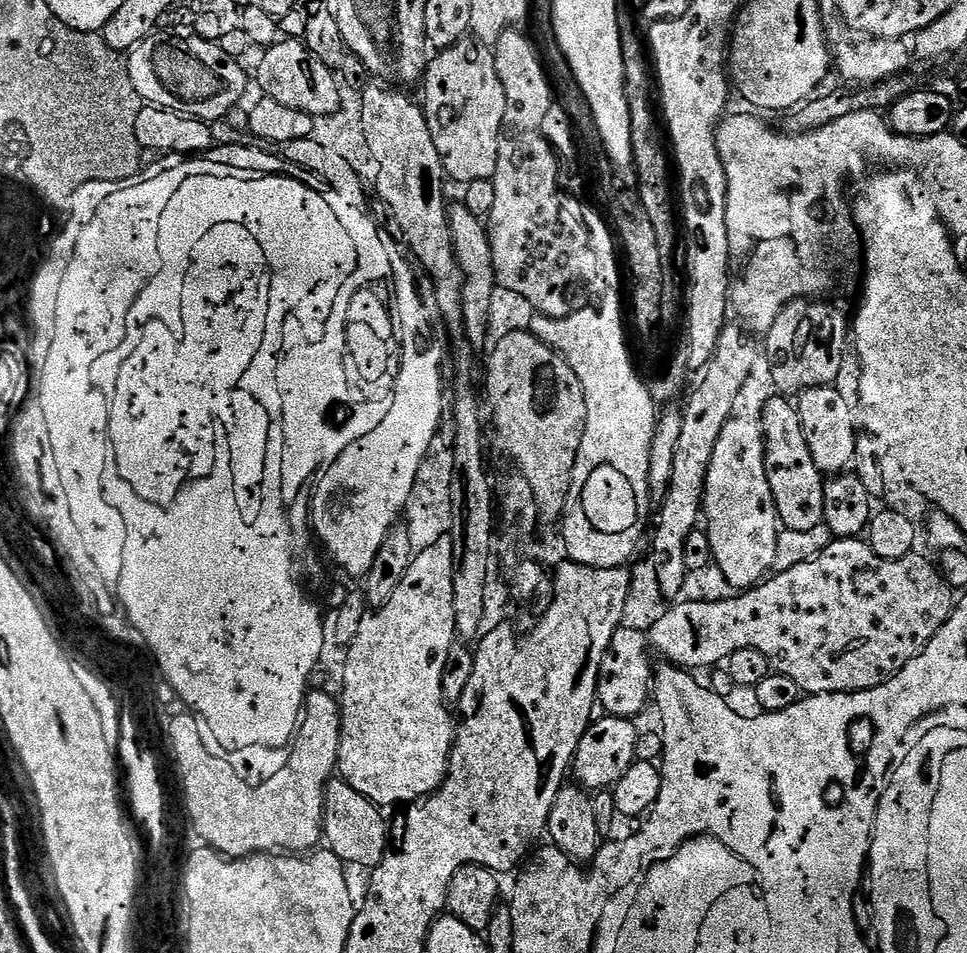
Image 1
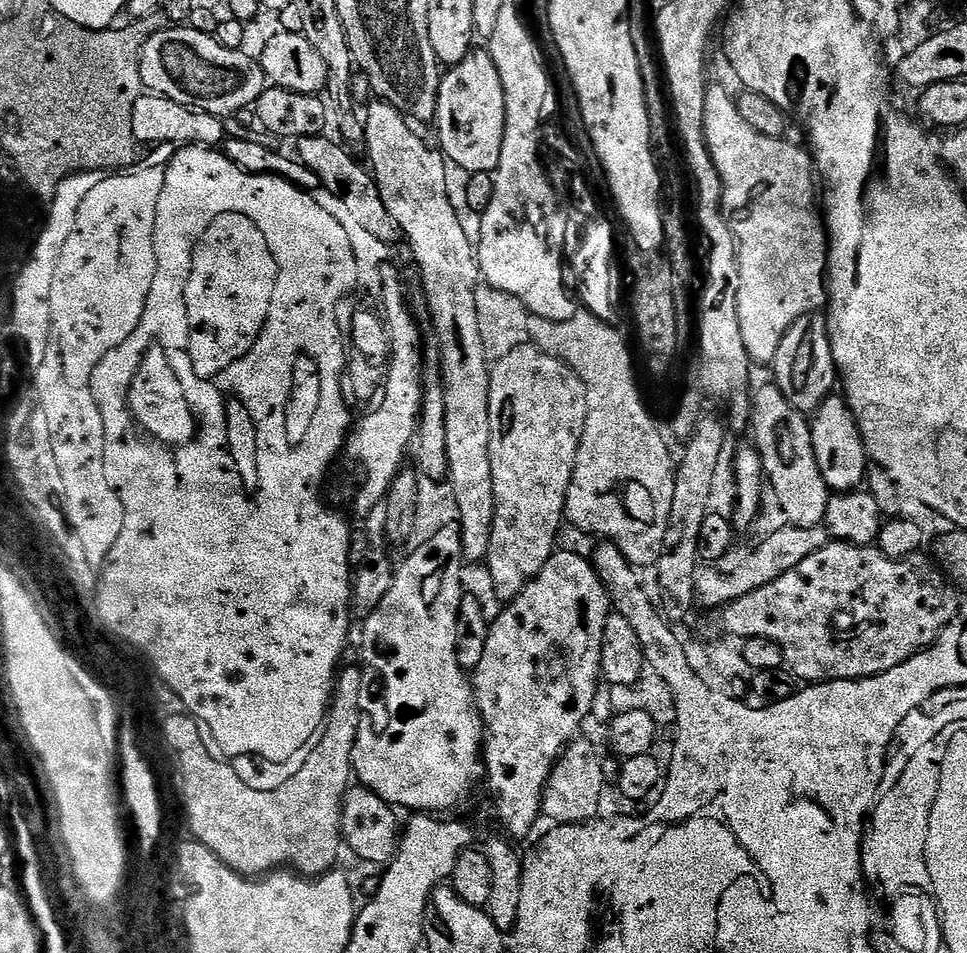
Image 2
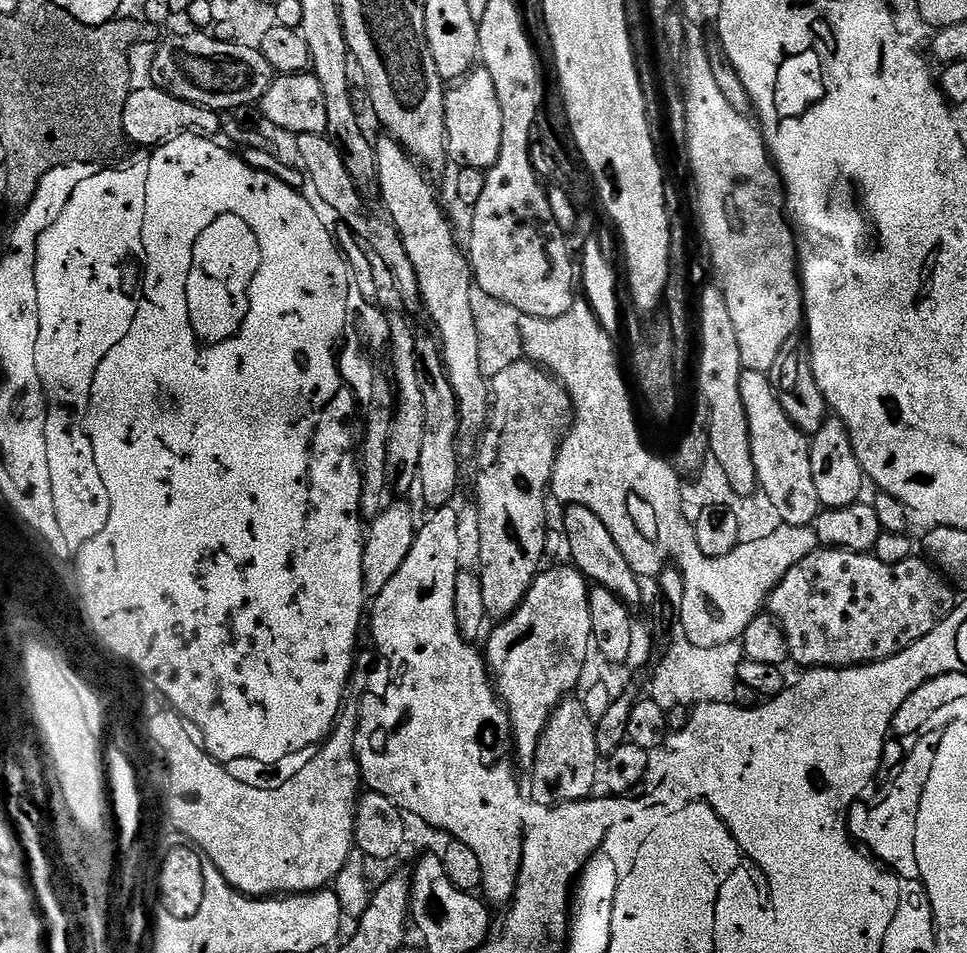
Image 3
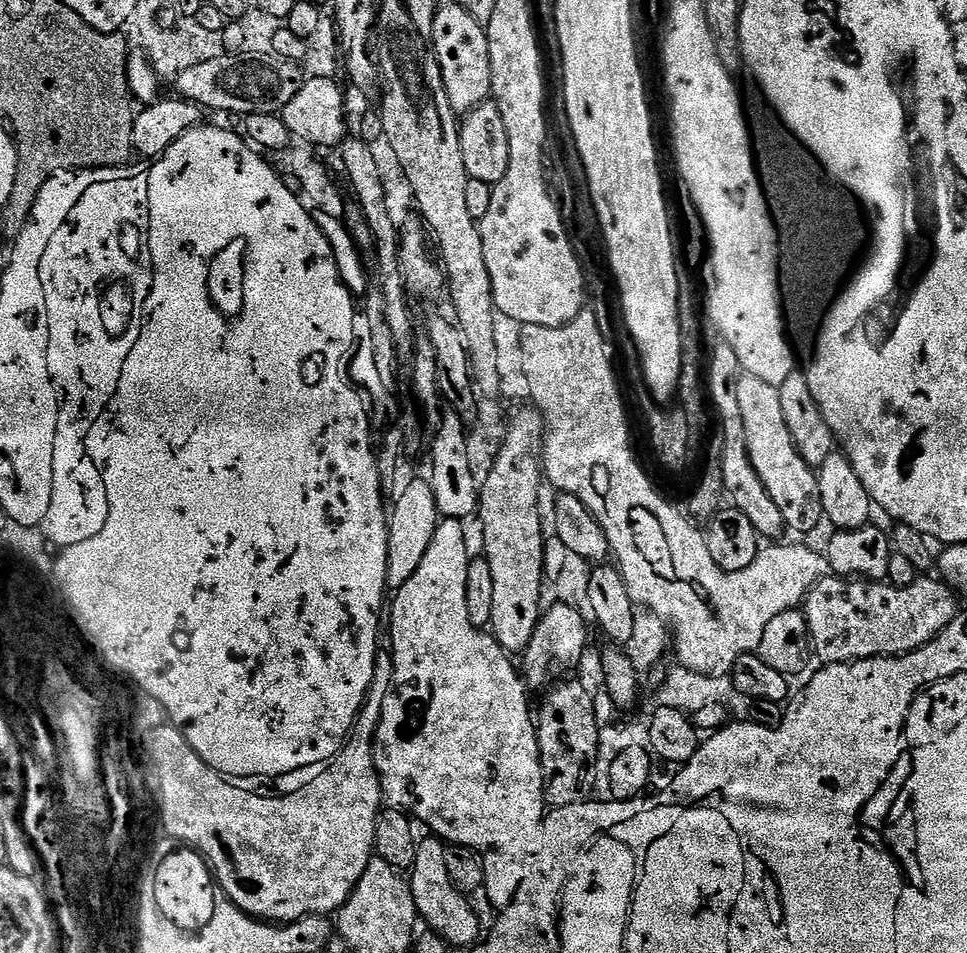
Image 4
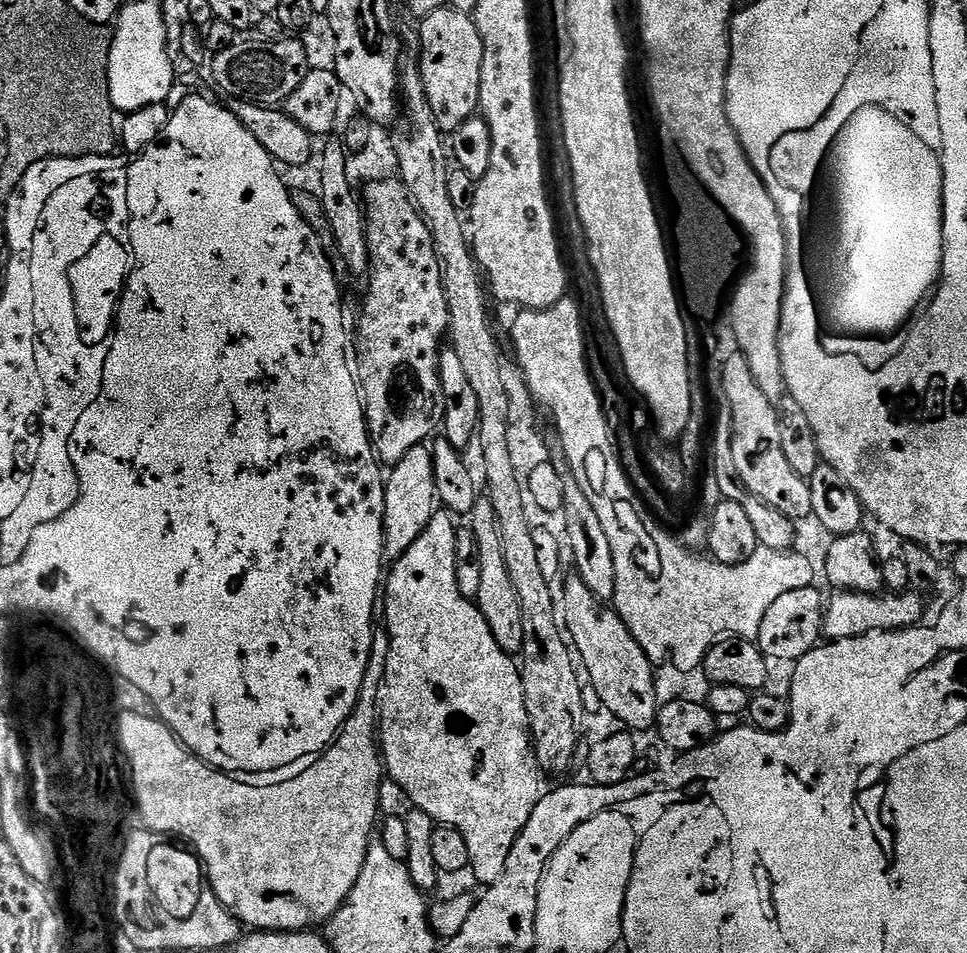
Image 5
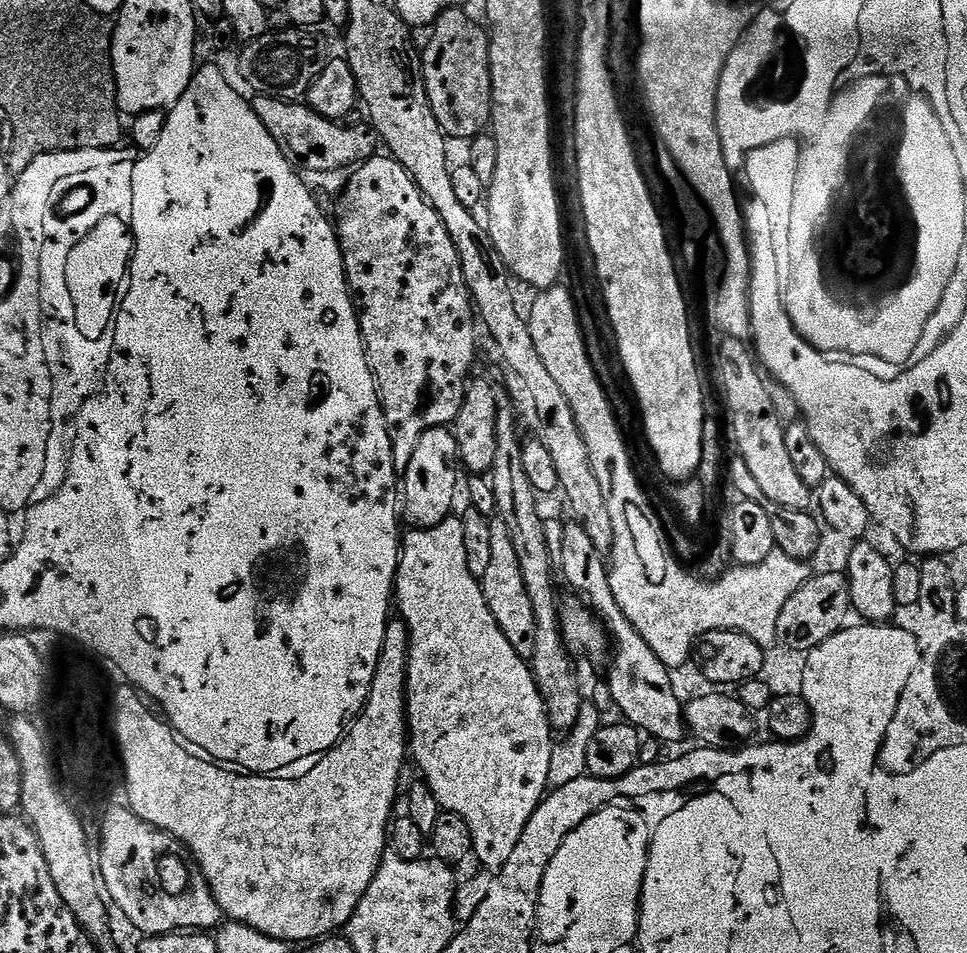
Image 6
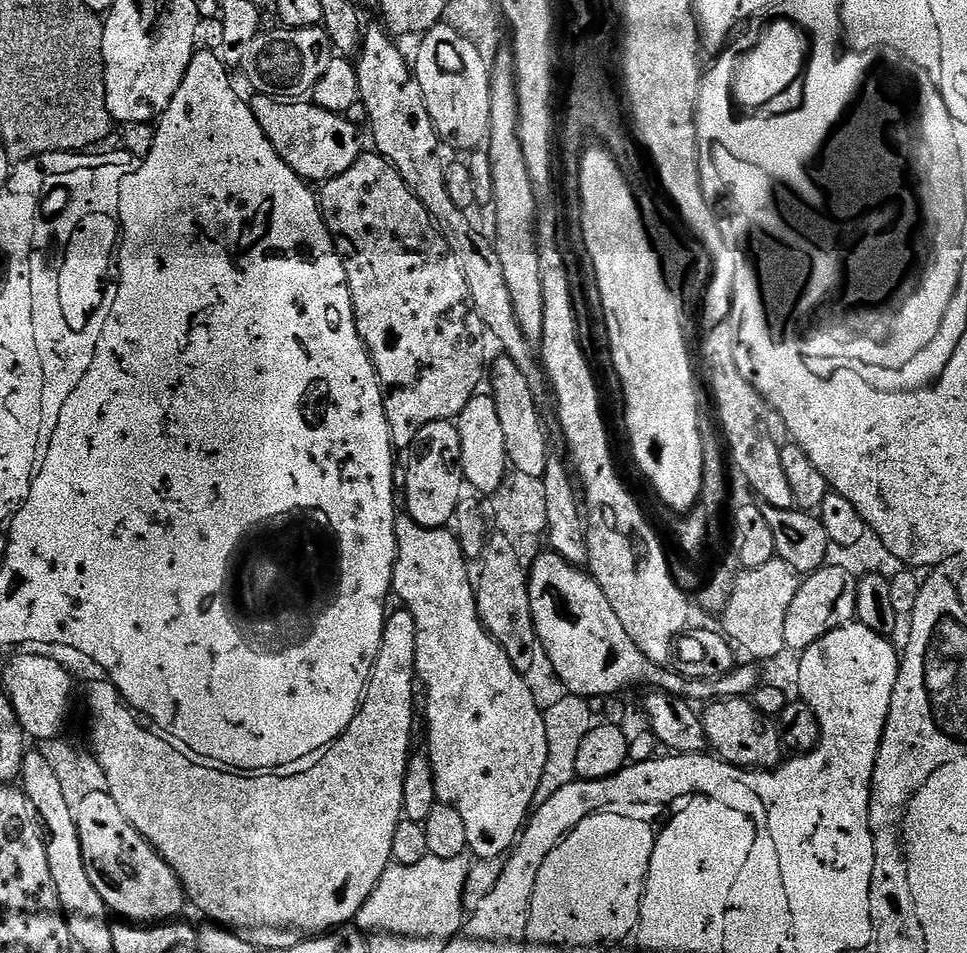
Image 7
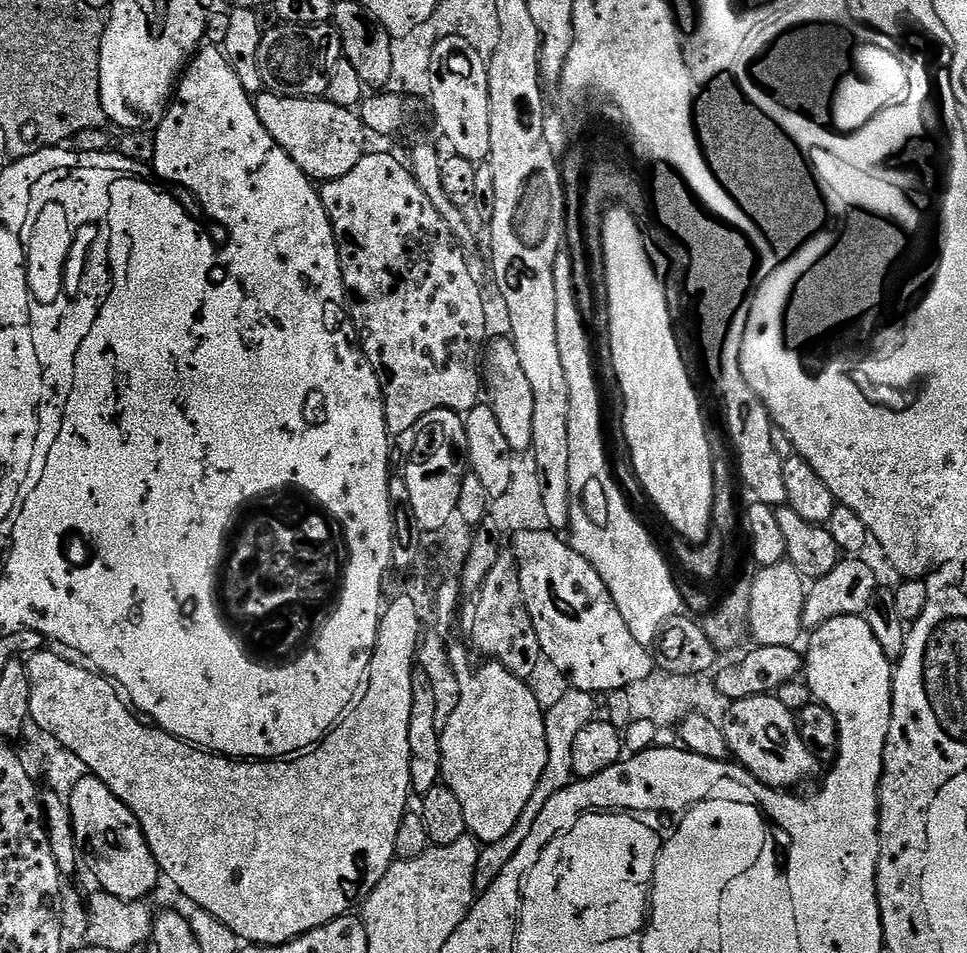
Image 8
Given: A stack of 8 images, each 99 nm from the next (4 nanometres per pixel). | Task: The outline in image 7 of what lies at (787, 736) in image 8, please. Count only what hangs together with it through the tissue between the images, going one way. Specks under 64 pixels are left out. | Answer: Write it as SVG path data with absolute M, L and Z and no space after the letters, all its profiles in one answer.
M717 699L703 709L702 719L711 751L726 763L749 769L774 769L781 763L782 745L777 721L760 712L751 699Z

